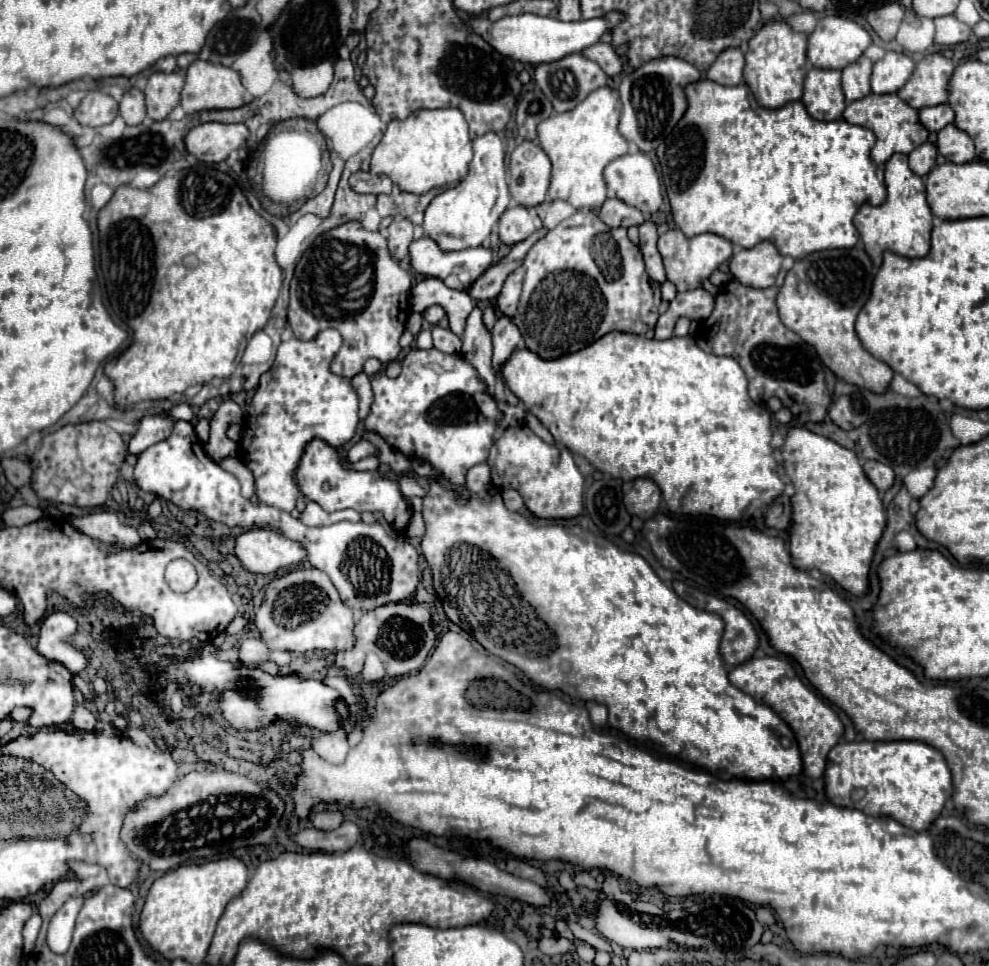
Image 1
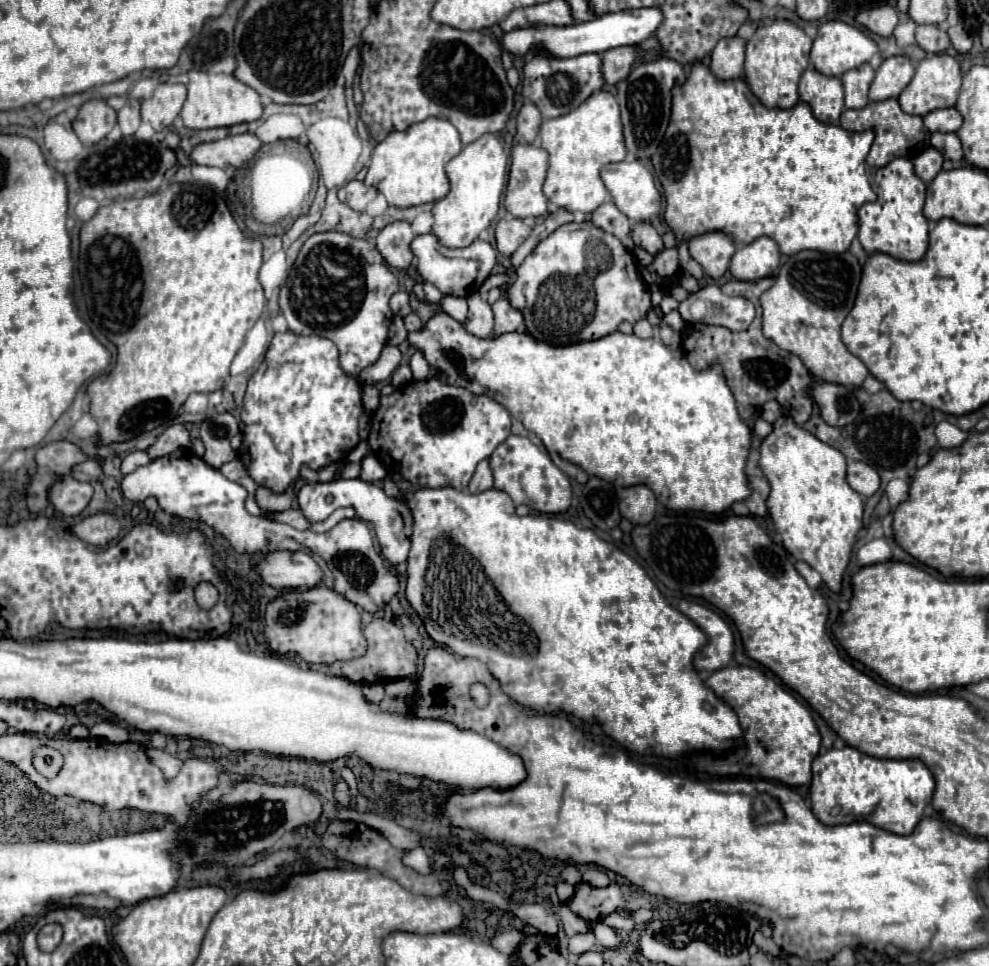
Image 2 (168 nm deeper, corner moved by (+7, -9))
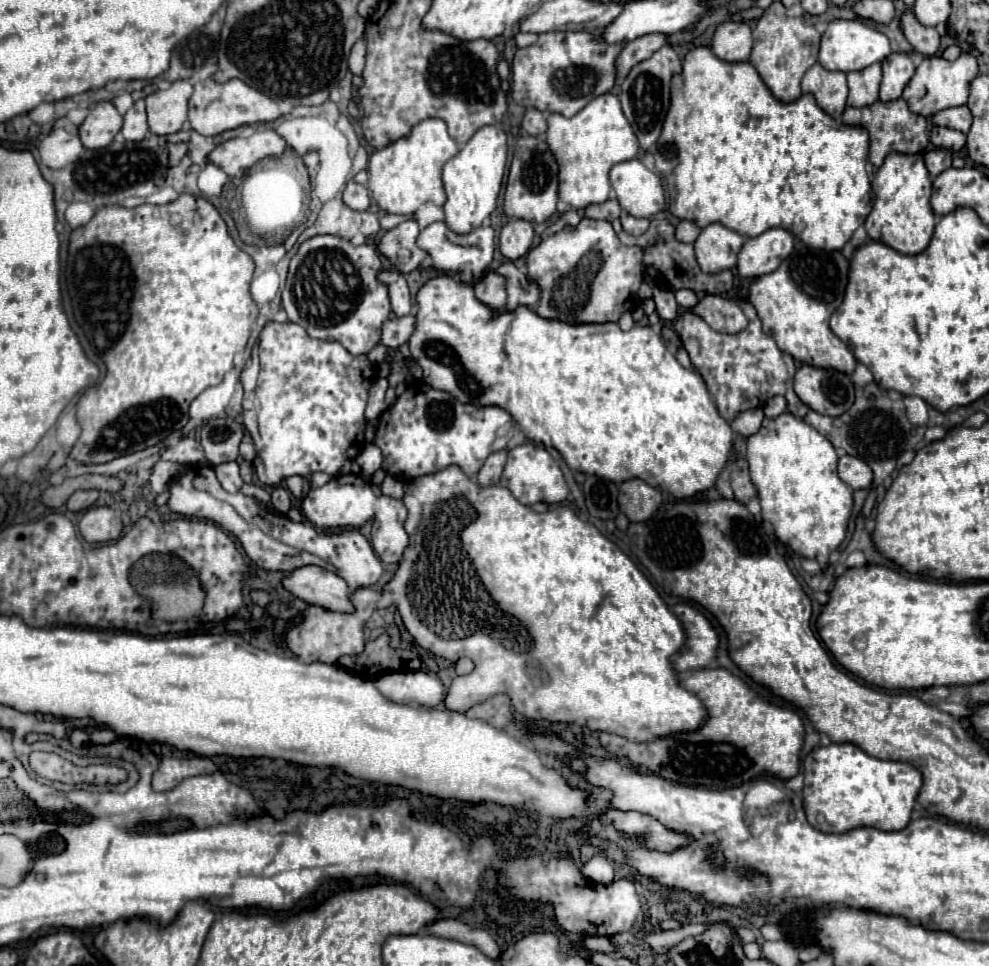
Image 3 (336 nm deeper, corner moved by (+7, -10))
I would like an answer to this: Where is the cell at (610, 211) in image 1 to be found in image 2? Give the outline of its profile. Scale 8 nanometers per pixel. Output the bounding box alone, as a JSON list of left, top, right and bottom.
[592,202,630,238]

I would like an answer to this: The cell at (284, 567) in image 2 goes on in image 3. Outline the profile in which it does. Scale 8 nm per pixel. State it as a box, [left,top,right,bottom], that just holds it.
[284,565,354,613]

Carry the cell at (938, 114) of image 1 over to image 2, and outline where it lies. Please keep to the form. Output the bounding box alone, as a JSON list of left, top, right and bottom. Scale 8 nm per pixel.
[924,108,962,132]

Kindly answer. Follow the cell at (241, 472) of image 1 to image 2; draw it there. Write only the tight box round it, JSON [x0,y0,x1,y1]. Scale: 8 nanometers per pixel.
[254,486,294,512]

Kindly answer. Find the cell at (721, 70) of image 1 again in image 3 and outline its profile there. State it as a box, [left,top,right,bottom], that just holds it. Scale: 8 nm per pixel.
[712,21,752,61]

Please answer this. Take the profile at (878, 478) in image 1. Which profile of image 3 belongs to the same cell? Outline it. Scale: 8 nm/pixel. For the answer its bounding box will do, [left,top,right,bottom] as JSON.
[838,455,872,489]

